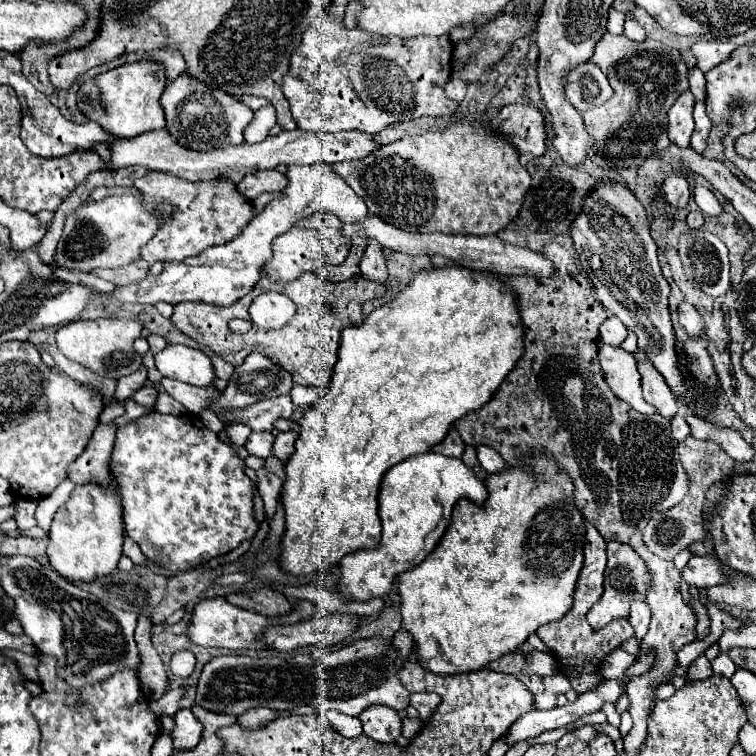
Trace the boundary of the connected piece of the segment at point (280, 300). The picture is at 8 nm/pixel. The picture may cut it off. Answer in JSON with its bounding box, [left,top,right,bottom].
[249,292,295,328]

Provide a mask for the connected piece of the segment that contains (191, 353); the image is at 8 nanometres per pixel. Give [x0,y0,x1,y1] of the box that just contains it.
[155,344,215,386]

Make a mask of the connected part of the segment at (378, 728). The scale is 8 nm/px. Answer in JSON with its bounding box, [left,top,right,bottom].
[359,706,401,742]

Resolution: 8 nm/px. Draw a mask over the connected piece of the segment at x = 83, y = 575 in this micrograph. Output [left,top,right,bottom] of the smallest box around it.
[49,478,123,580]

